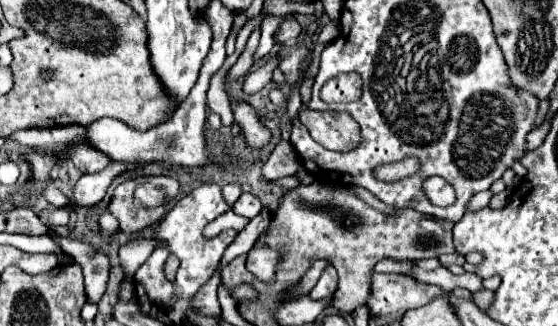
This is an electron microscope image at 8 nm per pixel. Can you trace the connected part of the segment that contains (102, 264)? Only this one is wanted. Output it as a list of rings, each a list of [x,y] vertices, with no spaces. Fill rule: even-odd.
[[[66,237],[60,239],[60,245],[64,253],[72,253],[74,261],[82,265],[87,299],[90,303],[98,303],[109,279],[108,257],[86,243],[68,241]]]

